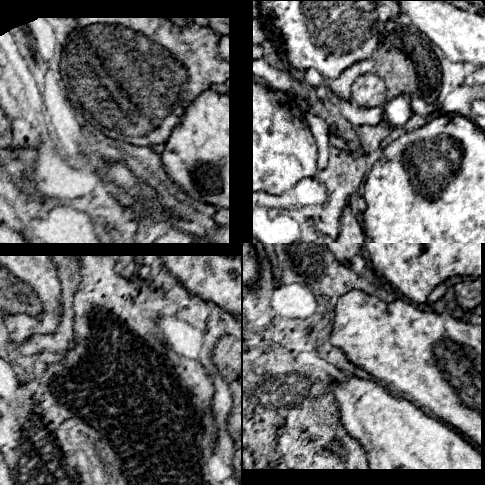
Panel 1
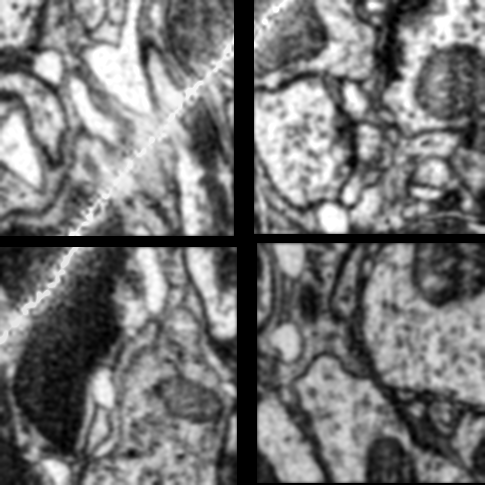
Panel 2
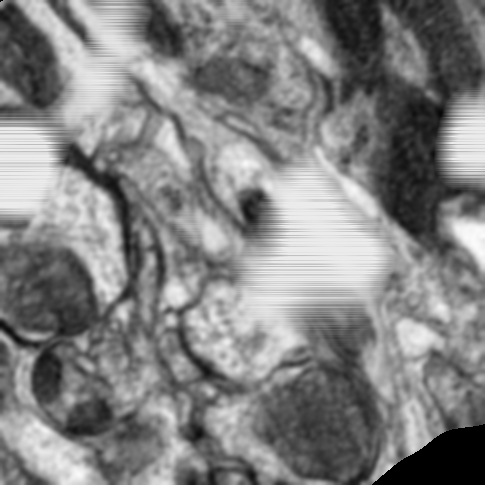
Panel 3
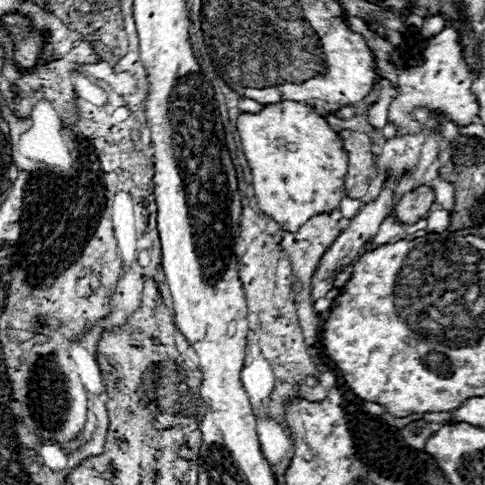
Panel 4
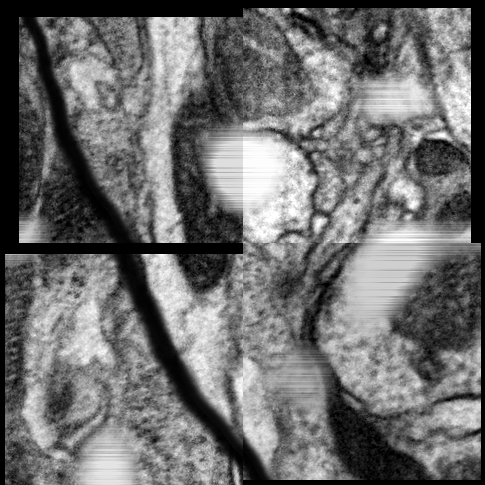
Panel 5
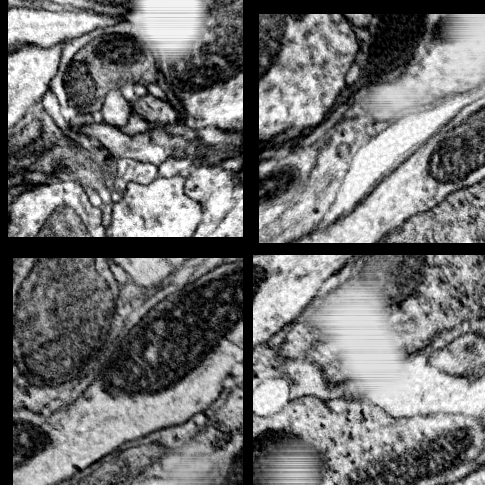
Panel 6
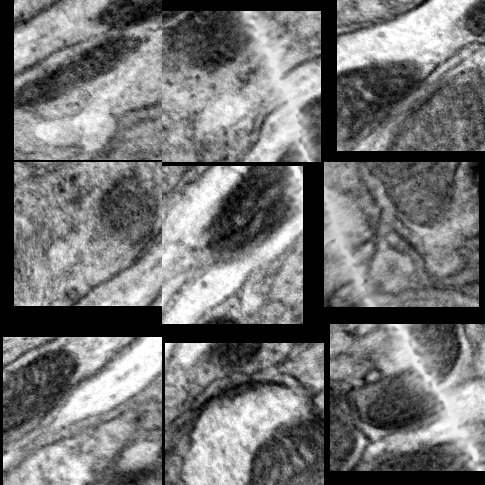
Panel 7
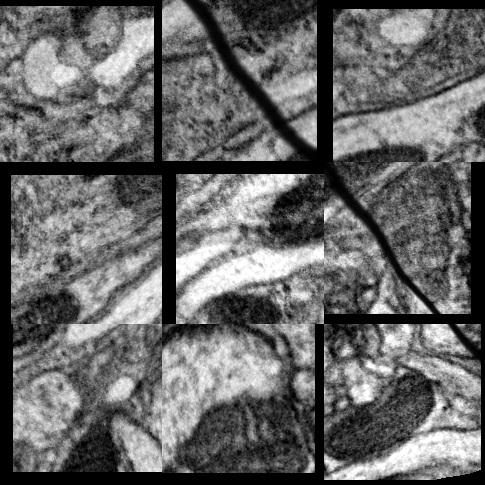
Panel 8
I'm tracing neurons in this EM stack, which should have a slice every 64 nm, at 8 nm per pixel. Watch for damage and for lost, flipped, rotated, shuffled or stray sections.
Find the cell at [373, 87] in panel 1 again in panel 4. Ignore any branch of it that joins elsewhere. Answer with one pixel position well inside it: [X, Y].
[416, 203]

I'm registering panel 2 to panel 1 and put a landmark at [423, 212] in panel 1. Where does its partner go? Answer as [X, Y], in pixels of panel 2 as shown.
[418, 295]

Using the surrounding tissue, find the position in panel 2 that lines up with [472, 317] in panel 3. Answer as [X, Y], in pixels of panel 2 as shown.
[43, 56]

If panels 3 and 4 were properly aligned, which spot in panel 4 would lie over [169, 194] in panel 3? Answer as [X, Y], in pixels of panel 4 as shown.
[278, 315]

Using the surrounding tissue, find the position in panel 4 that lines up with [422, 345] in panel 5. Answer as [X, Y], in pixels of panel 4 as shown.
[437, 348]

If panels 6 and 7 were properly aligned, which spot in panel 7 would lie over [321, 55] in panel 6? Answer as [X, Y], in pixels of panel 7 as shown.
[216, 460]

